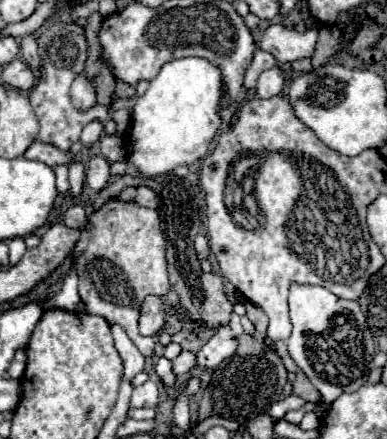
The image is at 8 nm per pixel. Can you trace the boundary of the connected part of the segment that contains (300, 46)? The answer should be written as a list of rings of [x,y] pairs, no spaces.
[[[274,24],[262,32],[260,48],[270,52],[278,62],[292,64],[314,56],[314,32],[318,30],[308,28],[306,32],[292,32],[282,24]]]

